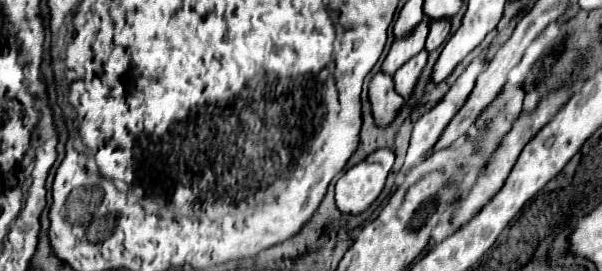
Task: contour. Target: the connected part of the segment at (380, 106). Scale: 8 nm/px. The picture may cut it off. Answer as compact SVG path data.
M381 72L375 74L369 84L369 100L371 100L375 124L381 128L391 126L391 122L397 118L403 106L403 98L393 90L393 78Z

